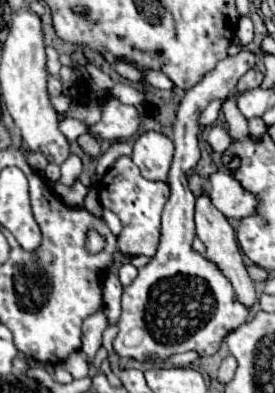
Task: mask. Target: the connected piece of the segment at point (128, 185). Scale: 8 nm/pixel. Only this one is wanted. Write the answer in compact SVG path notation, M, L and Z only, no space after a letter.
M120 157L100 179L98 197L102 207L108 207L110 211L114 211L122 221L118 251L128 257L134 257L134 255L152 257L152 253L158 247L158 227L160 227L164 205L170 197L170 185L166 181L150 181L142 177L140 169L134 165L130 157Z

